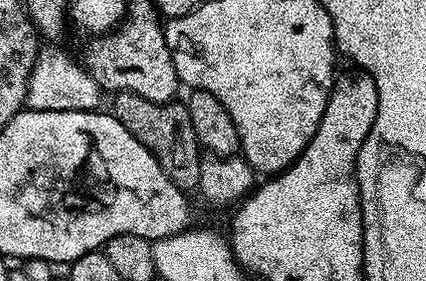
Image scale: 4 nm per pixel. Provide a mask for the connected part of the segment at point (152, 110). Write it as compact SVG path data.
M117 92L110 106L112 116L118 118L122 127L149 149L158 159L162 171L179 189L192 191L199 183L199 165L202 156L200 141L196 138L194 123L190 123L190 111L187 104L167 101L166 103L150 103L137 93Z

